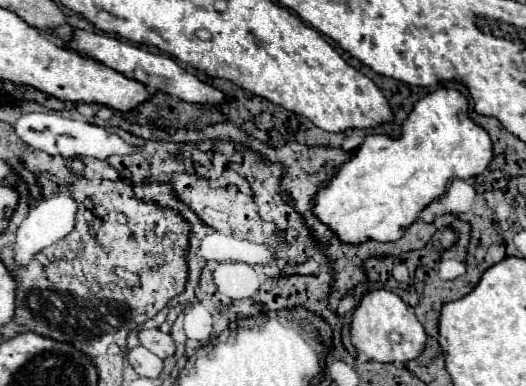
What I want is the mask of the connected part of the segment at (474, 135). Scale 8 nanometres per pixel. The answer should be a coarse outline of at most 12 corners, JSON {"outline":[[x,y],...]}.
{"outline":[[453,88],[367,136],[315,196],[343,240],[393,242],[493,160]]}

